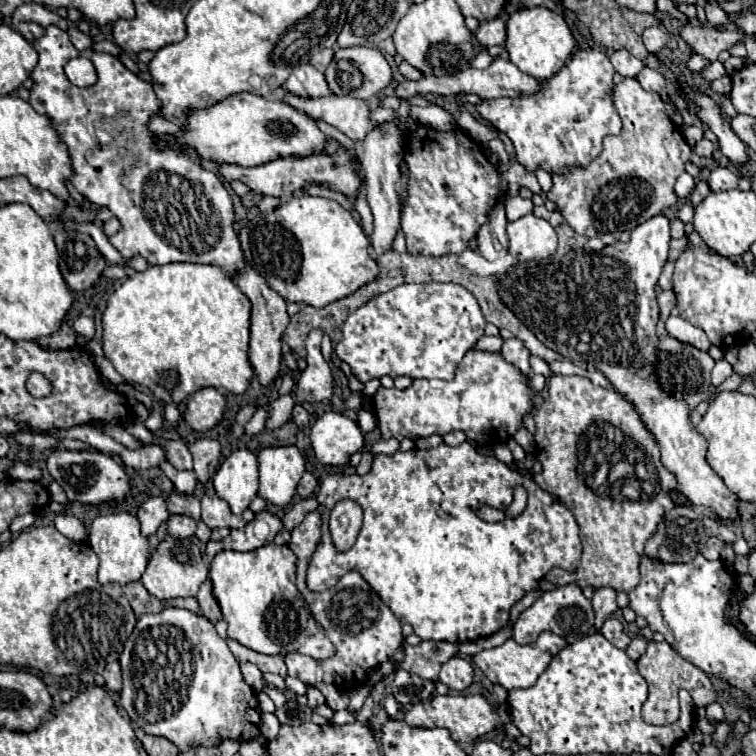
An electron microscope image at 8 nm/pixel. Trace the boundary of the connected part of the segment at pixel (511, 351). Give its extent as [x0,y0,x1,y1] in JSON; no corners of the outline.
[502,338,530,376]

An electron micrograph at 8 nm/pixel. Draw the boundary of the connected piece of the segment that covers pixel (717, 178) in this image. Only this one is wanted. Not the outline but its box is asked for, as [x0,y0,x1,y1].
[708,168,738,192]

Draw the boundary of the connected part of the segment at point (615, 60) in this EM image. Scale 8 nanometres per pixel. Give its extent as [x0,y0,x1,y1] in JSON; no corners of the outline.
[610,50,644,78]

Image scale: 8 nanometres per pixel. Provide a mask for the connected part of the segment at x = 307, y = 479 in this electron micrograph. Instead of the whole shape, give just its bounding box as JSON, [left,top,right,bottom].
[298,472,318,498]

